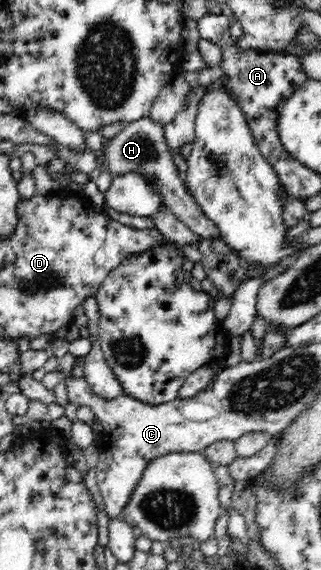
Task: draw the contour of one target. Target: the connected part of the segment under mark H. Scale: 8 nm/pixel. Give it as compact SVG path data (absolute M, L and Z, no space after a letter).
M149 117L127 122L112 138L105 138L103 147L105 149L105 159L101 160L95 156L95 151L85 148L82 152L77 152L63 144L53 142L56 149L55 158L68 163L73 169L78 169L81 173L90 175L92 171L109 171L112 177L117 175L125 175L129 171L139 171L142 175L146 175L154 188L160 193L164 206L169 209L179 221L190 227L190 230L201 238L219 238L222 235L219 233L219 228L212 220L207 219L203 214L202 207L197 205L197 202L190 196L186 190L183 179L179 174L177 165L173 162L173 153L171 147L165 142L165 134L163 131L164 125L161 125Z

